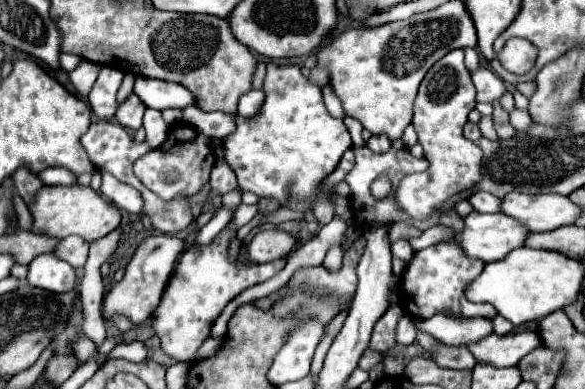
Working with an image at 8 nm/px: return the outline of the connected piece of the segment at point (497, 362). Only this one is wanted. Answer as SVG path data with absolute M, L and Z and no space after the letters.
M515 331L509 335L489 335L483 343L471 345L469 351L479 363L493 367L513 367L523 355L541 345L541 337L535 331Z

